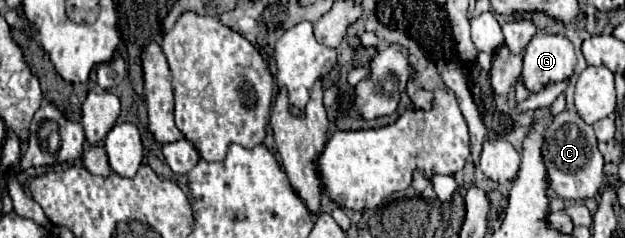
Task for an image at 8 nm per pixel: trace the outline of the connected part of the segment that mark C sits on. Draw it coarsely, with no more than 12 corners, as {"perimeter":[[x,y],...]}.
{"perimeter":[[574,110],[554,116],[542,146],[550,190],[598,200],[604,160]]}

